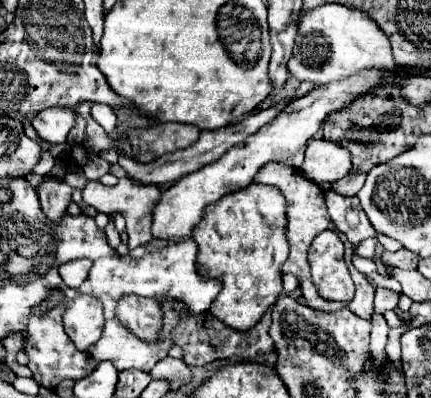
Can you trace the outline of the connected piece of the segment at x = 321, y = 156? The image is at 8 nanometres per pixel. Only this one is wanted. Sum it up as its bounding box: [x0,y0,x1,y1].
[300,140,350,184]

